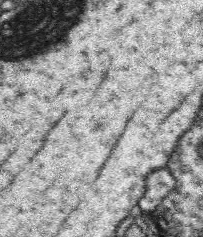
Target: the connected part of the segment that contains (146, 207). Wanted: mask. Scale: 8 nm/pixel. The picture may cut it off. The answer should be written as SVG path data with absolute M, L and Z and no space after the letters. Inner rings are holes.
M160 169L148 175L145 195L137 206L143 214L151 214L159 207L162 201L174 190L175 178L168 169Z

